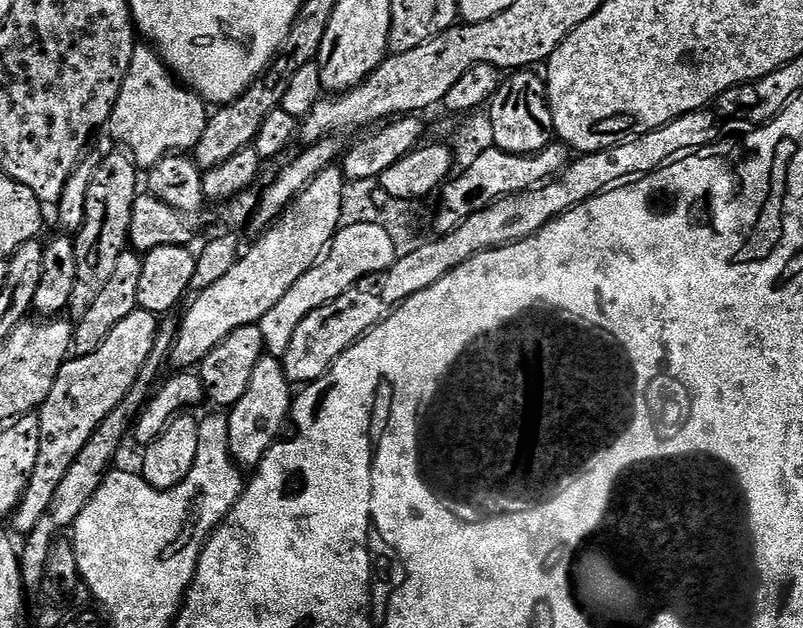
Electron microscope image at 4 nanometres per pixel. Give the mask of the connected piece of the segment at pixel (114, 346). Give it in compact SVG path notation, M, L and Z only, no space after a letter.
M137 306L110 334L106 342L94 350L94 354L85 356L73 355L65 360L58 370L58 378L54 378L54 386L50 386L50 394L38 409L42 438L38 442L38 462L34 462L34 474L28 476L28 485L20 499L20 505L11 513L10 528L13 533L27 534L38 526L42 514L53 500L54 490L61 485L66 470L74 463L74 458L86 446L90 434L98 430L98 422L126 398L130 386L138 378L142 366L146 366L146 358L150 358L150 350L154 350L158 331L157 313L147 312Z

